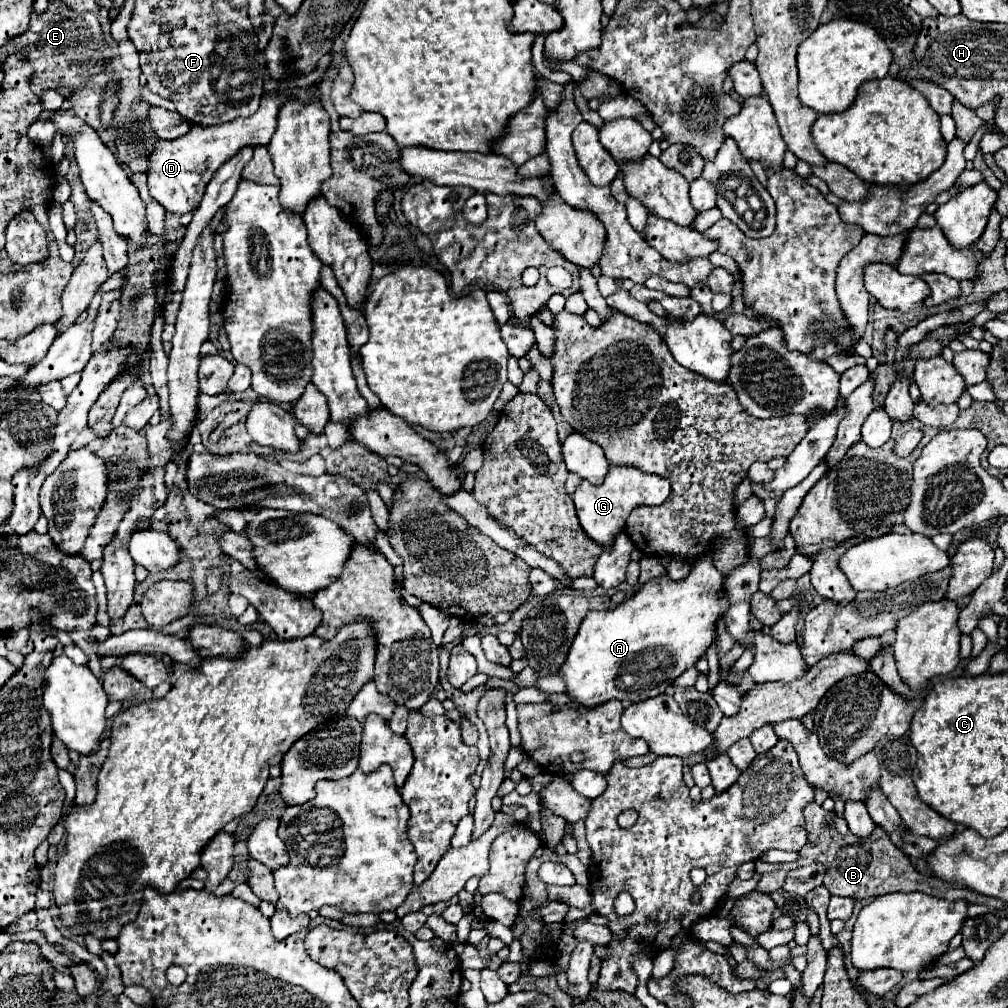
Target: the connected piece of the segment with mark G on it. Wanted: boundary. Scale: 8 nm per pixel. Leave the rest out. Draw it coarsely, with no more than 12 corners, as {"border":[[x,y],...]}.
{"border":[[610,464],[572,500],[586,534],[610,548],[634,506],[662,504],[670,482]]}

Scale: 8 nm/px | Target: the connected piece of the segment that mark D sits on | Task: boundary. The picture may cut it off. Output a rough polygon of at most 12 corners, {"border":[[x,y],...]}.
{"border":[[316,72],[258,112],[158,140],[150,196],[168,212],[200,204],[204,186],[240,146],[266,146],[284,94],[306,98]]}

